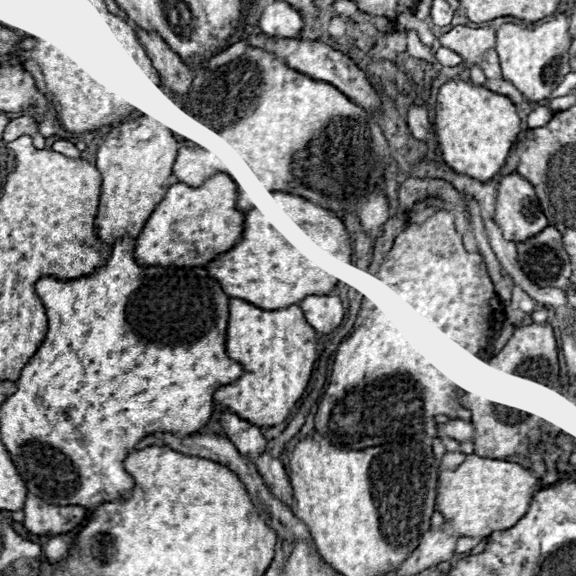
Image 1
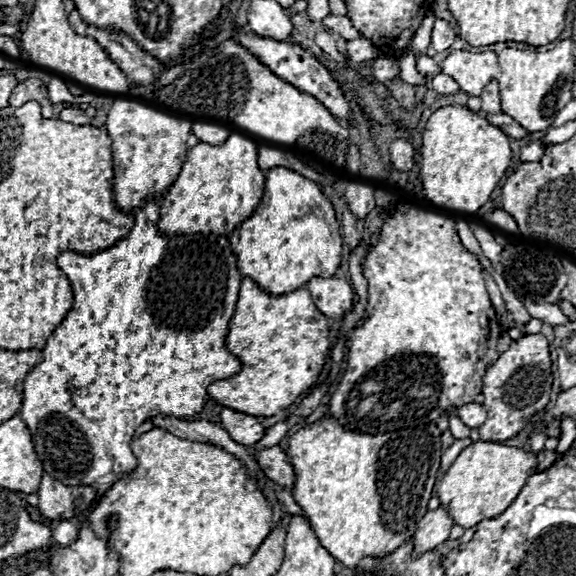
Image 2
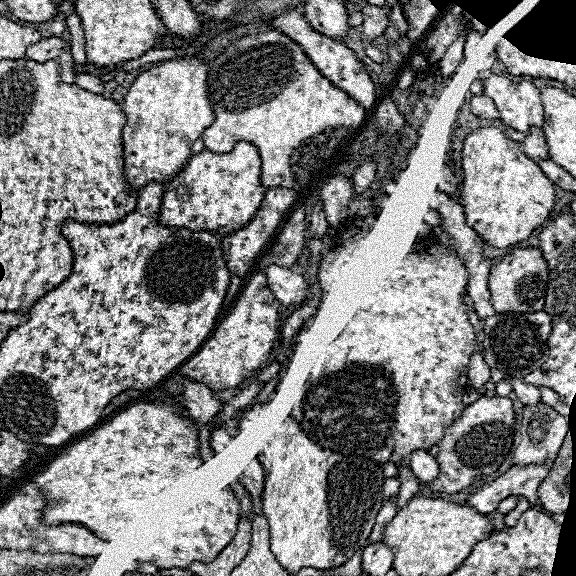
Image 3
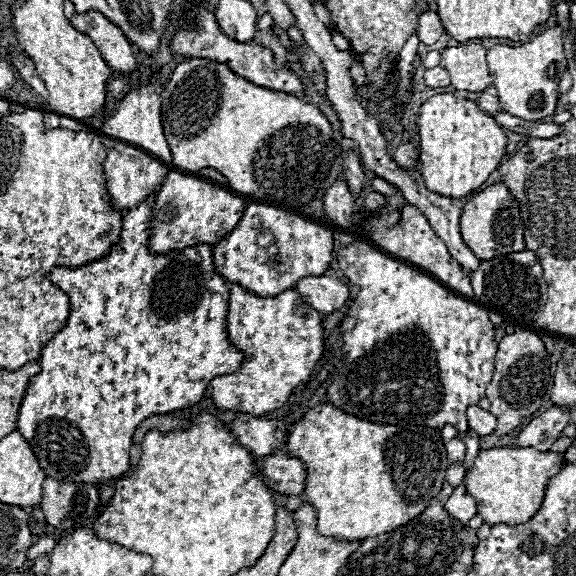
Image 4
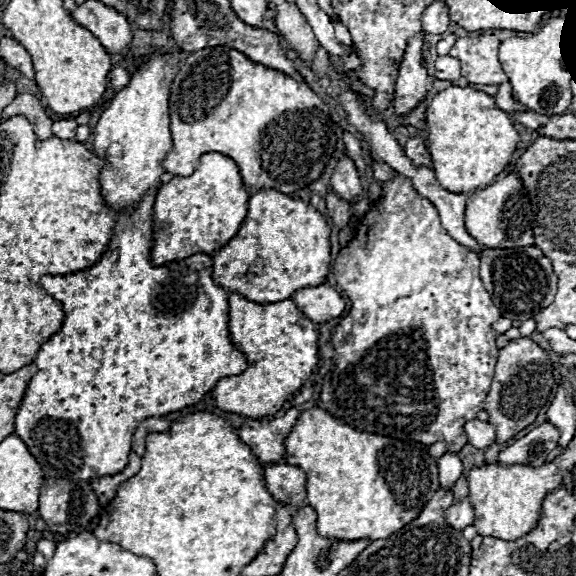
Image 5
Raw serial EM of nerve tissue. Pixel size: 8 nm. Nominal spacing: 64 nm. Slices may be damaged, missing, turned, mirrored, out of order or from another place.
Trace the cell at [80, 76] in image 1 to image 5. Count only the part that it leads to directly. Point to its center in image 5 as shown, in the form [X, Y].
[71, 66]

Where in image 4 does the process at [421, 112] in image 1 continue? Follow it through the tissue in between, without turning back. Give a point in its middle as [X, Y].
[406, 156]

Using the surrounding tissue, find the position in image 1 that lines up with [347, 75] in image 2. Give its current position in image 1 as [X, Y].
[356, 55]

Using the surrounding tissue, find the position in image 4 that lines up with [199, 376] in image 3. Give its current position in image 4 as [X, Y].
[240, 404]

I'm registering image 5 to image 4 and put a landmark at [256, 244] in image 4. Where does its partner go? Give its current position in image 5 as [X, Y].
[256, 255]

